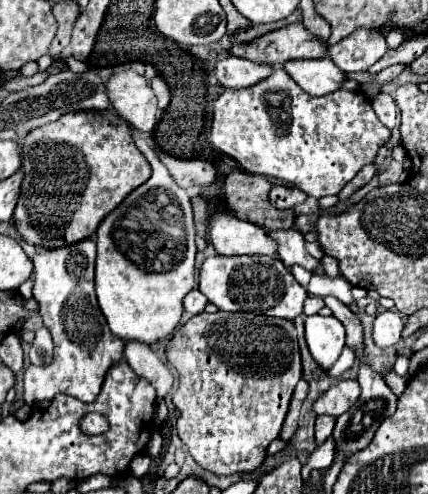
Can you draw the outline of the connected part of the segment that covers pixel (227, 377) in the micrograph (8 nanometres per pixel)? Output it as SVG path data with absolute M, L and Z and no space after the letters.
M198 313L170 339L166 357L180 375L180 385L174 393L174 405L180 411L176 429L194 461L204 471L216 475L254 471L262 465L268 457L268 445L280 437L294 387L302 379L302 361L294 323L290 319L254 313Z

